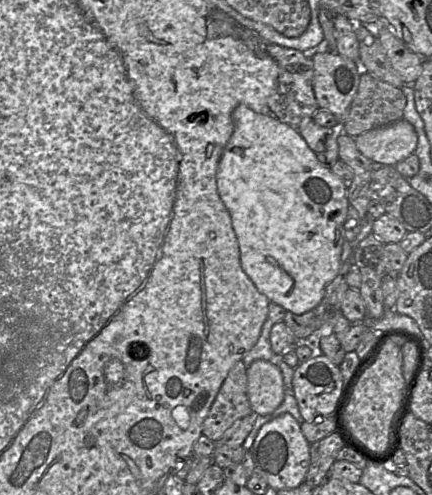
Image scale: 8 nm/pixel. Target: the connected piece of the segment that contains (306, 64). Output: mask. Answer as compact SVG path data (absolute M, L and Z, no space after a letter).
M266 44L266 50L279 67L277 86L268 101L269 114L297 130L302 122L313 119L313 115L319 109L313 89L312 59L299 50L277 44Z

